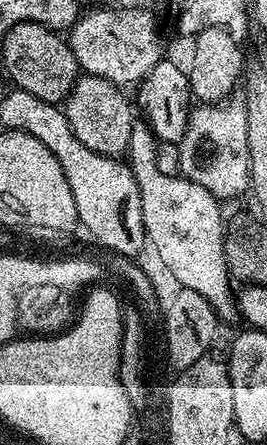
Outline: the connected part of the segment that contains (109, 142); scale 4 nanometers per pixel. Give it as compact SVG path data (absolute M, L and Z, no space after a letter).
M78 75L75 86L63 101L63 111L75 138L79 138L79 142L87 146L87 150L95 150L99 154L114 158L126 155L135 121L135 108L130 97L128 100L121 92L124 91L107 78Z

